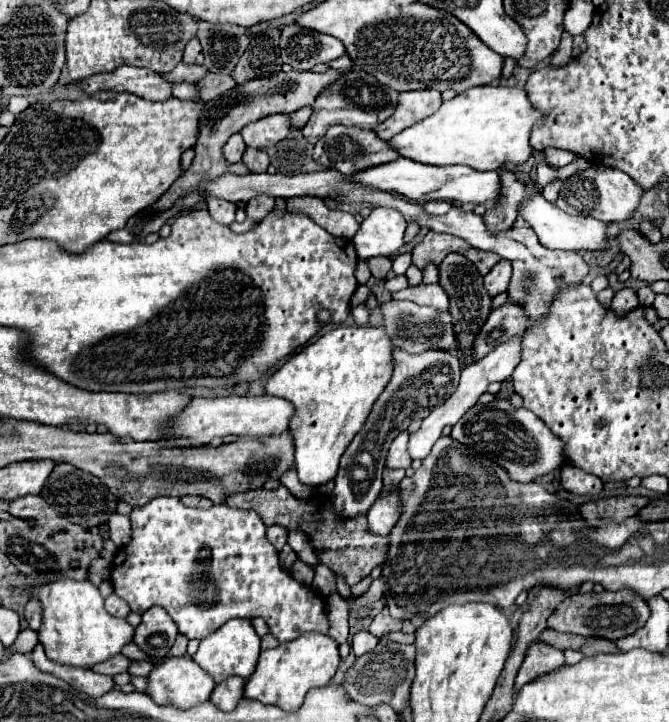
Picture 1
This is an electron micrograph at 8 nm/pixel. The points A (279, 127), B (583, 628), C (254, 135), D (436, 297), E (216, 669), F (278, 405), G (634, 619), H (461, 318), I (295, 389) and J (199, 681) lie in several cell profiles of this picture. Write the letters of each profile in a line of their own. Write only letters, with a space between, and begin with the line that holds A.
A C
B G
D
E
F
H
I
J

